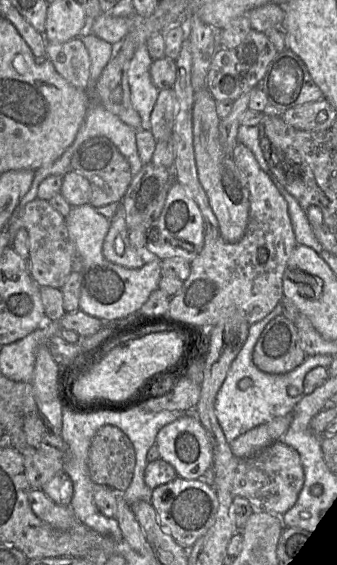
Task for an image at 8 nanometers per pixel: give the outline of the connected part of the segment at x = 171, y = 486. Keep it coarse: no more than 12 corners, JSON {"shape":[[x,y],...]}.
{"shape":[[180,477],[153,489],[163,529],[190,549],[214,523],[213,485]]}

